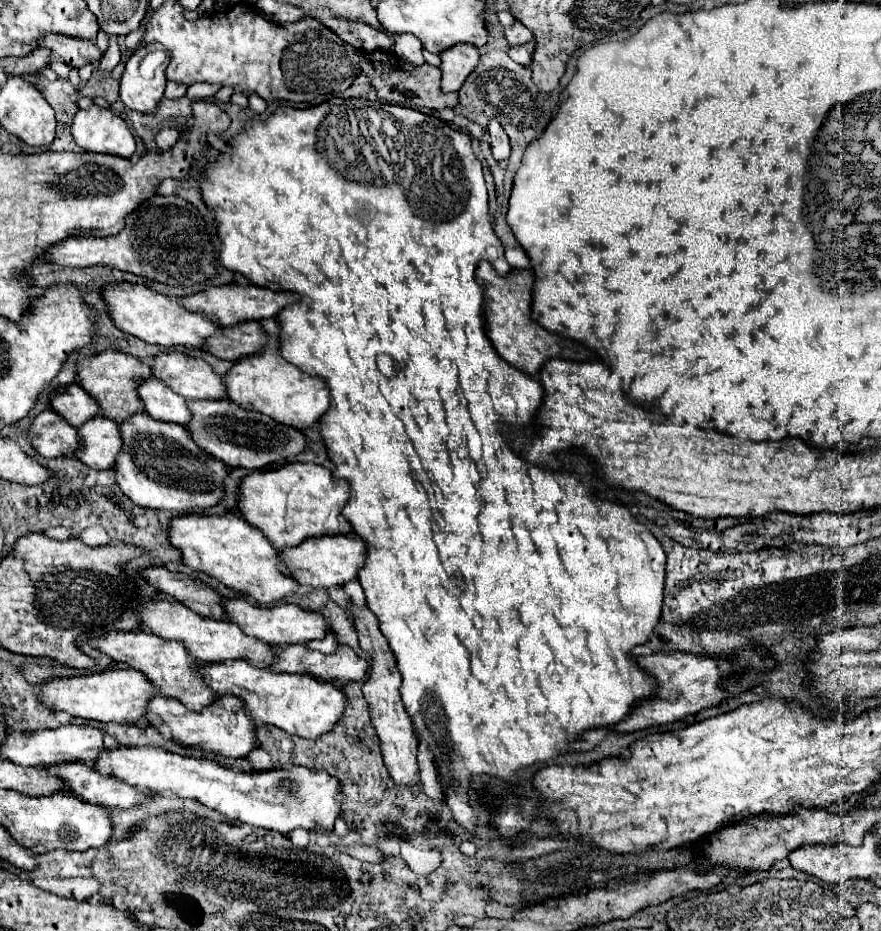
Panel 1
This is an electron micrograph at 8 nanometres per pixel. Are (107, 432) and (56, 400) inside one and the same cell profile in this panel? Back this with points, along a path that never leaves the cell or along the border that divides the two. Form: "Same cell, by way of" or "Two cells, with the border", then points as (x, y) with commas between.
Two cells, with the border (77, 429), (79, 426), (81, 426), (81, 424), (88, 423), (90, 419), (93, 419), (95, 416), (100, 415)

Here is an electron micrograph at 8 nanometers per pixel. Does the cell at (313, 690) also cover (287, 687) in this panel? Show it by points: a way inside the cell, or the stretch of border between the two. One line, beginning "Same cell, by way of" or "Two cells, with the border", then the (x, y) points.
Same cell, by way of (303, 696)

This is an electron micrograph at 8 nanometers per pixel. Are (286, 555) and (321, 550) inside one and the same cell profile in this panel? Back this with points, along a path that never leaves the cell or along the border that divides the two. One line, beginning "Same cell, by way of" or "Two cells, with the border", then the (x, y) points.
Same cell, by way of (304, 554)

